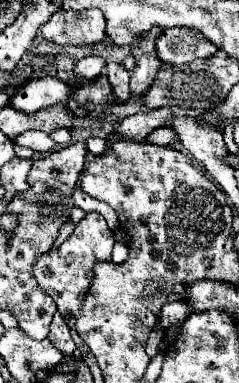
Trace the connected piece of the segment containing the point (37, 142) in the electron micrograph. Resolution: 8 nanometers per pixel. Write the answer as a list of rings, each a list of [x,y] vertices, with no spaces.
[[[38,130],[20,134],[20,136],[16,138],[16,144],[28,146],[28,148],[32,148],[34,152],[46,152],[46,150],[54,150],[54,148],[56,148],[56,142],[54,142],[48,134],[38,132]]]

